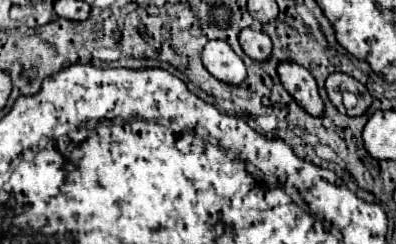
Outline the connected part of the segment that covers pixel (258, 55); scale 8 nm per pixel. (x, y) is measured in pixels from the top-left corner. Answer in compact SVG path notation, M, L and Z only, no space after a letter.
M243 28L239 32L239 44L241 44L243 52L253 60L261 62L271 56L271 38L261 30Z

